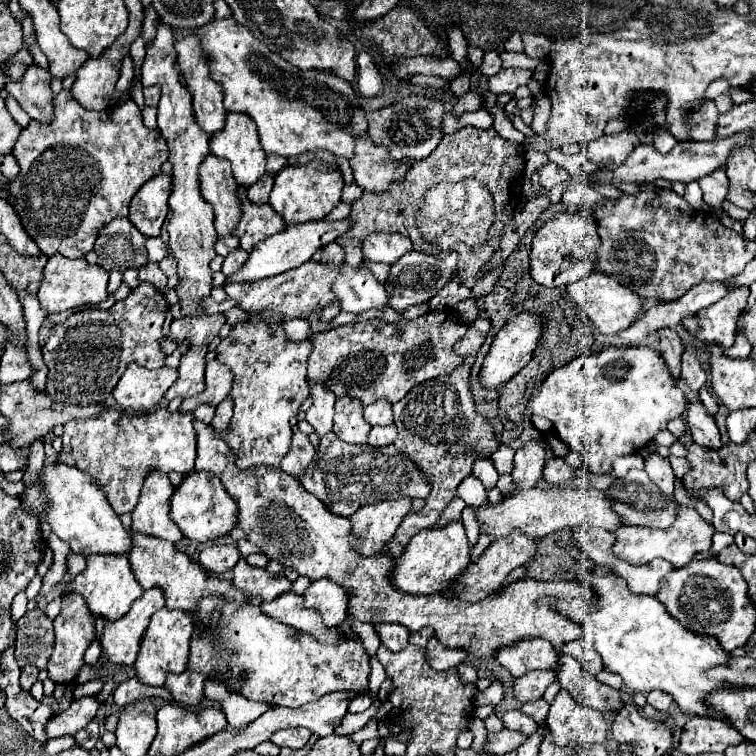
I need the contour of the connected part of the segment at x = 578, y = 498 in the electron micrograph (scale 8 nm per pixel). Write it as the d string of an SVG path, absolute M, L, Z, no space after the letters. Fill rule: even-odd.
M592 486L520 490L516 494L510 494L498 506L486 504L486 506L480 506L476 512L480 520L480 530L492 534L494 538L502 538L510 534L510 530L514 528L520 528L530 538L544 538L550 532L556 532L562 528L574 528L574 526L600 526L610 532L622 526L622 518L612 510L610 498L602 490L596 490Z

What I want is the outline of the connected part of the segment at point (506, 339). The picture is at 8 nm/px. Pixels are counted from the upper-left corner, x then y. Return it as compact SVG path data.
M516 314L516 316L512 316L492 340L490 352L488 352L488 356L482 364L482 370L480 370L482 384L486 388L500 388L514 374L518 374L528 364L528 360L532 358L532 352L534 352L536 344L540 342L542 332L544 332L544 324L542 324L542 318L536 318L536 314Z

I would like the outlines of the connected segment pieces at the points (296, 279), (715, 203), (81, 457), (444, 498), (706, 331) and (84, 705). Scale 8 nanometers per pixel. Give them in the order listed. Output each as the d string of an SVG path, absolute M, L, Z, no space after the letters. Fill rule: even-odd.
M306 262L294 270L288 270L280 276L270 276L266 280L258 282L246 282L246 284L228 284L224 286L230 300L236 300L236 306L248 314L250 324L282 324L294 318L308 318L312 312L326 308L328 304L338 304L336 294L332 294L332 282L336 280L336 274L340 272L340 266L332 264L320 264L320 262Z
M718 168L710 176L704 176L698 180L702 192L704 192L704 202L712 208L720 208L722 202L726 200L728 194L728 176L724 168Z
M104 408L96 418L84 422L68 422L62 434L62 452L58 460L90 474L104 490L116 514L132 512L148 470L180 472L194 470L196 458L196 428L194 414L178 414L168 408L158 408L148 414L128 414L116 408Z
M462 364L448 376L438 376L414 386L400 402L394 404L394 426L398 428L394 446L420 468L432 486L432 492L426 498L426 506L420 512L406 514L394 538L388 542L388 550L394 558L400 558L402 554L400 542L408 544L420 528L428 528L438 522L444 508L456 496L458 484L472 474L474 460L478 456L490 458L500 446L492 424L476 408L468 378L470 366Z
M748 286L734 288L720 302L700 310L694 318L684 318L682 326L702 344L730 348L736 338L736 320L746 306L748 294Z
M94 698L74 700L68 710L64 710L62 714L48 720L48 726L44 728L46 734L48 734L48 740L60 738L60 736L66 736L66 734L74 736L96 716L98 708L100 708L100 704Z

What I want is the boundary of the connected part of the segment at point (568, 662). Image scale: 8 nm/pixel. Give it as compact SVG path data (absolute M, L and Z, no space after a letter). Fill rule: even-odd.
M558 652L560 666L556 666L556 678L564 690L568 690L578 704L598 708L602 712L610 710L620 710L622 708L622 698L620 692L614 690L612 686L606 686L599 682L595 676L582 670L576 658L570 654Z

